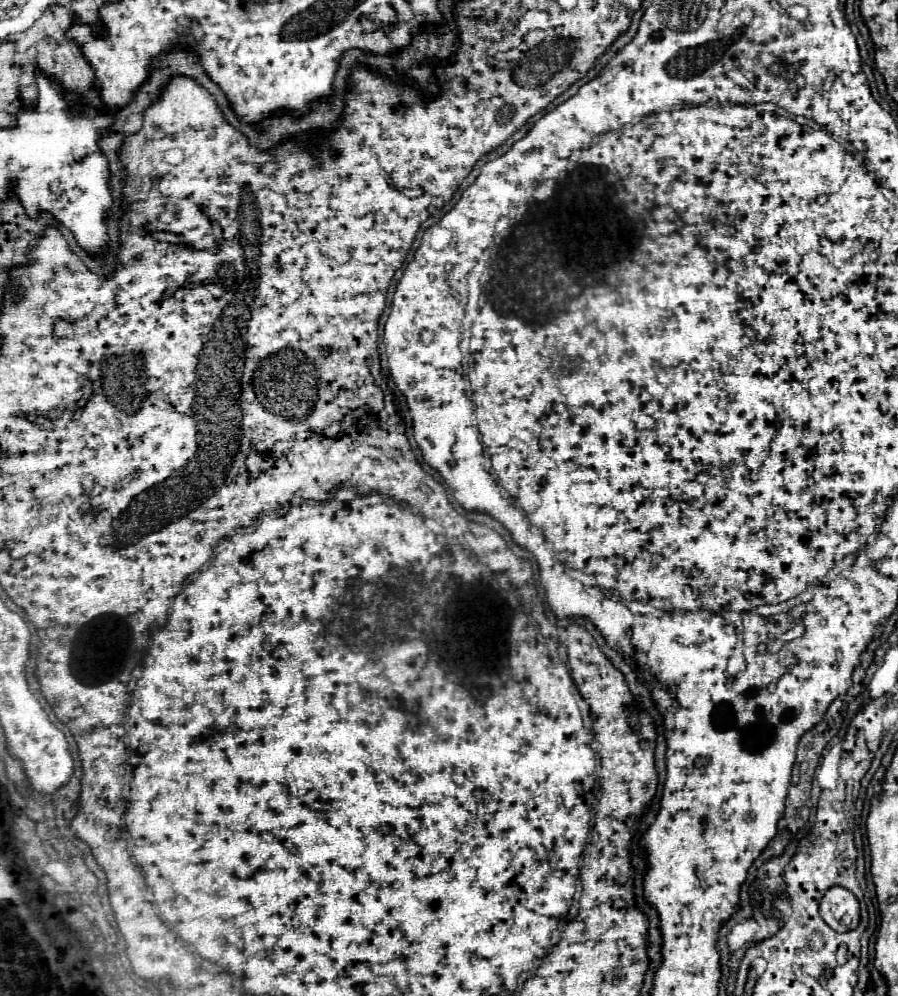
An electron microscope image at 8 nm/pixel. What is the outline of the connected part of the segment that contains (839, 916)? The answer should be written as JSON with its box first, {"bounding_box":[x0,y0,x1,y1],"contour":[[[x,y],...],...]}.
{"bounding_box":[821,886,861,932],"contour":[[[833,886],[821,900],[821,918],[835,930],[847,932],[855,930],[861,920],[861,906],[855,894],[843,886]]]}

